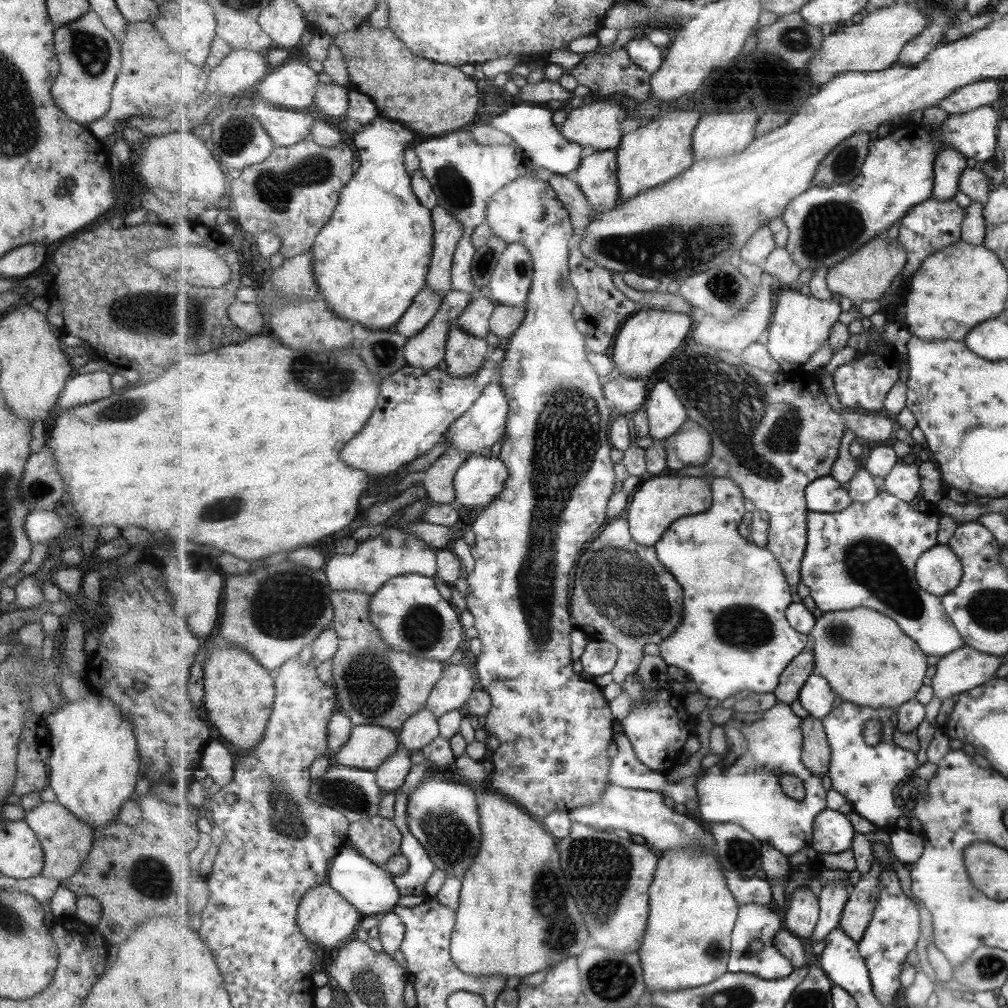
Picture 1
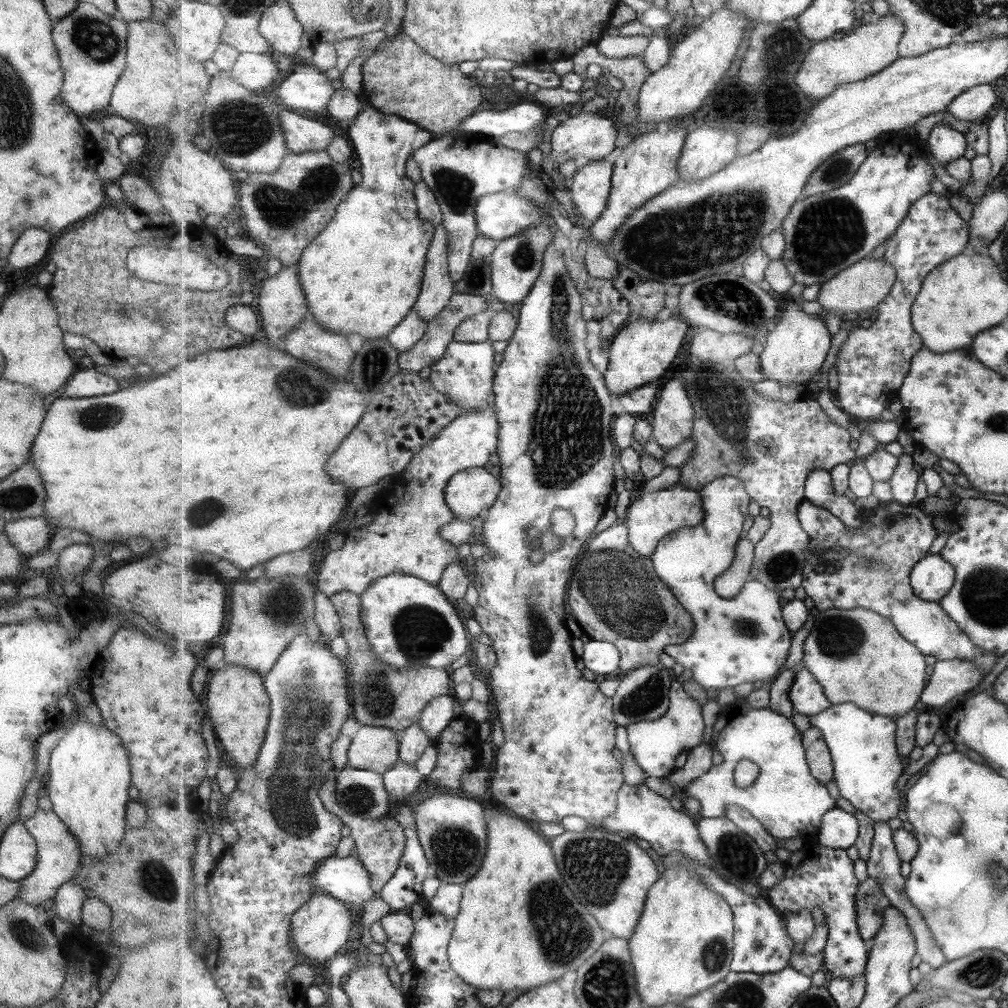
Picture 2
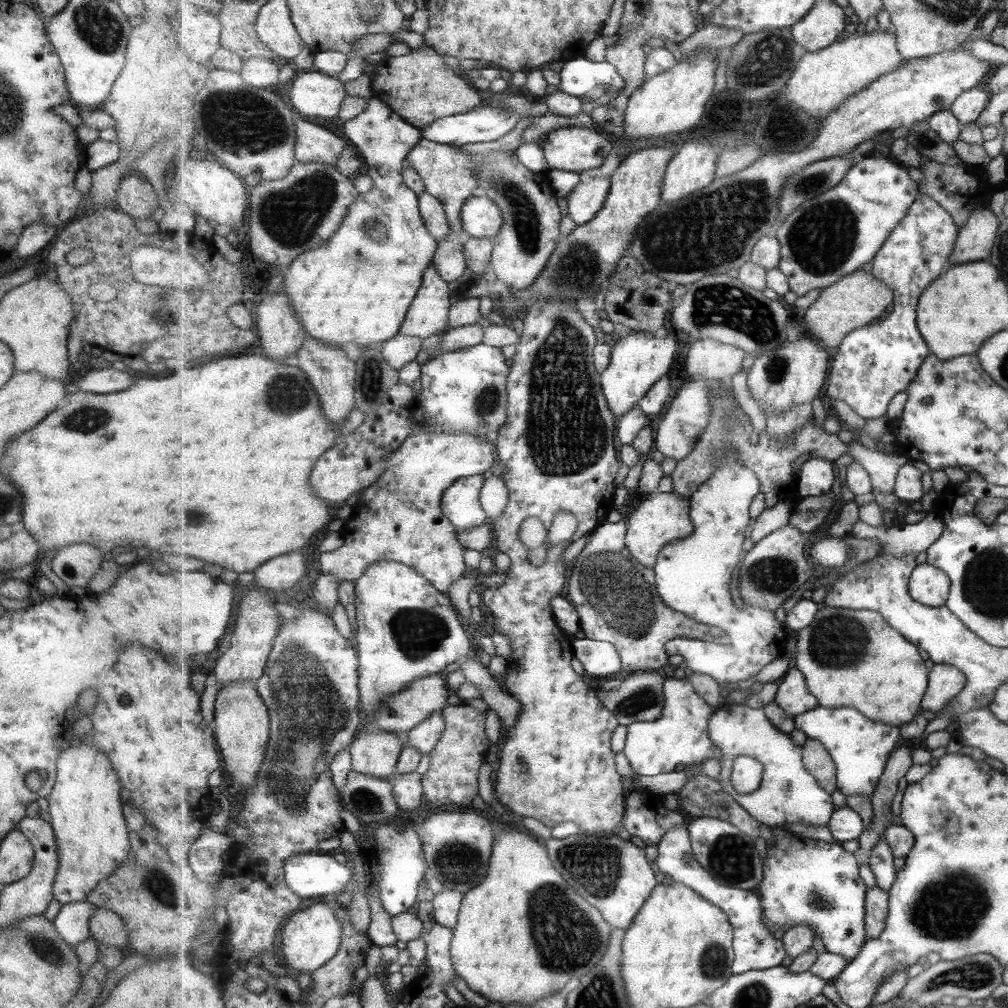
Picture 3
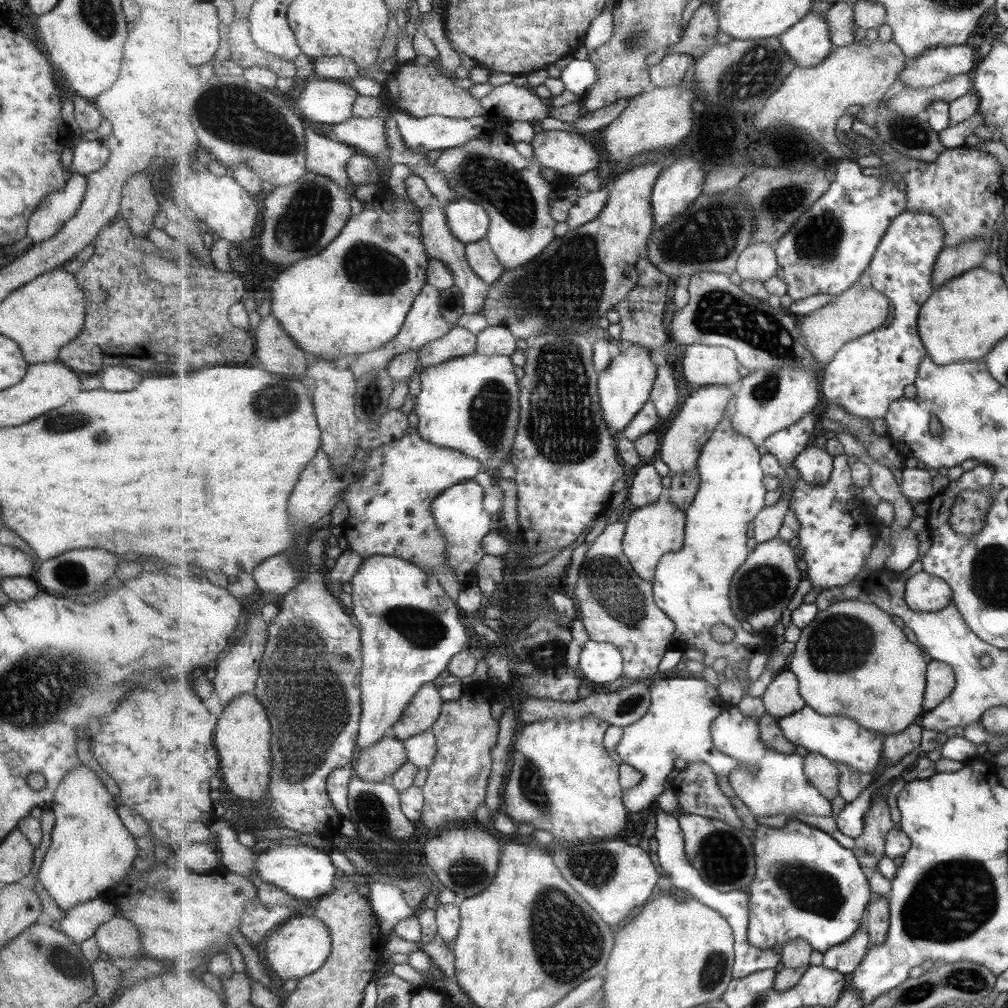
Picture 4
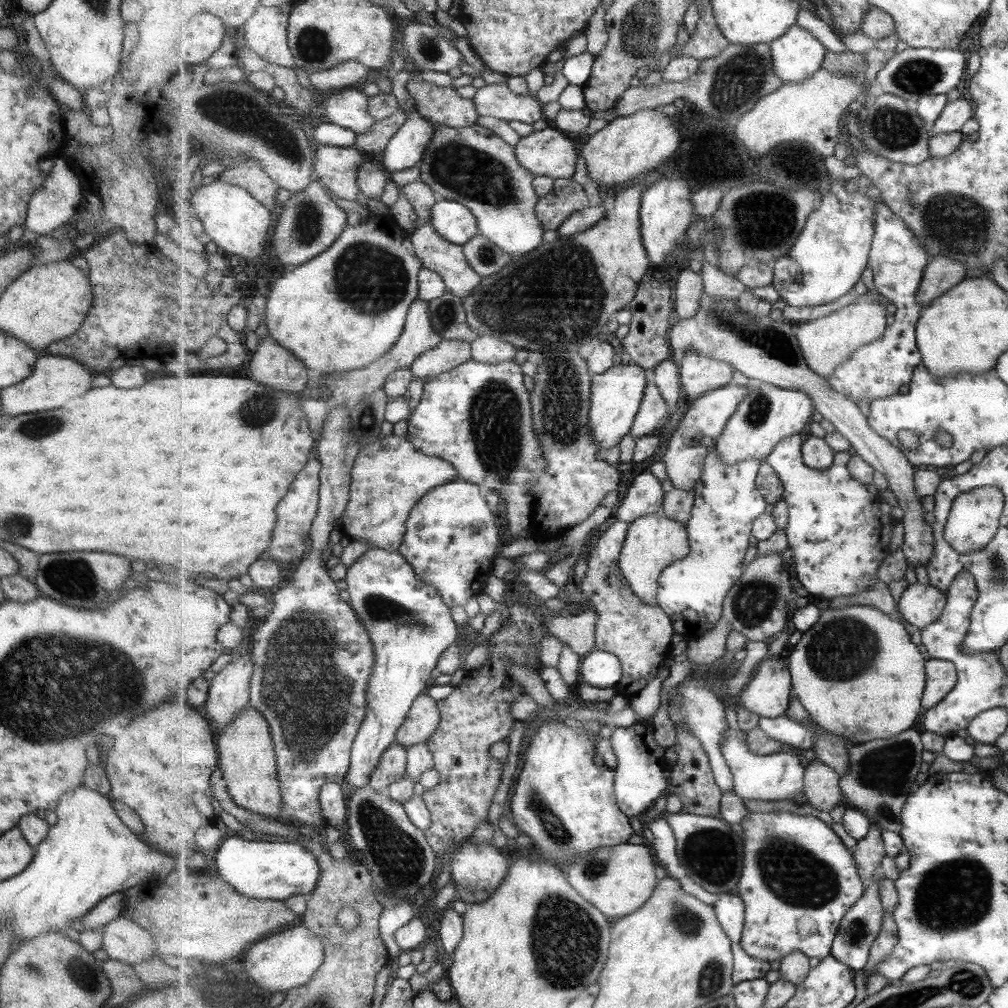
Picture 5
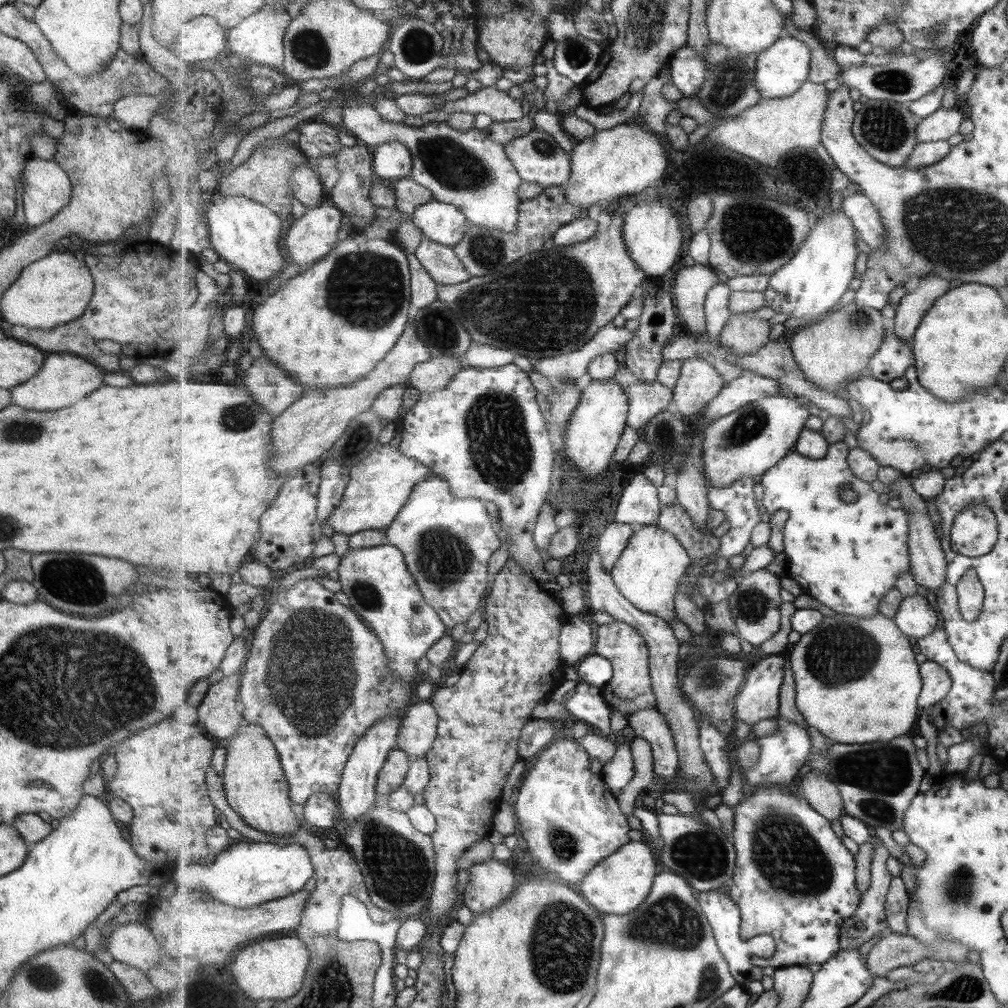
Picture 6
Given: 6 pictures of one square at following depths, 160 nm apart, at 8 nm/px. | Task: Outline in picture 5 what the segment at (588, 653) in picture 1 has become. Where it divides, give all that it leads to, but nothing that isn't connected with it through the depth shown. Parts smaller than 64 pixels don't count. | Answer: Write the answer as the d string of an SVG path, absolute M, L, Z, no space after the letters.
M595 648L582 662L583 680L595 688L615 688L623 678L620 658Z

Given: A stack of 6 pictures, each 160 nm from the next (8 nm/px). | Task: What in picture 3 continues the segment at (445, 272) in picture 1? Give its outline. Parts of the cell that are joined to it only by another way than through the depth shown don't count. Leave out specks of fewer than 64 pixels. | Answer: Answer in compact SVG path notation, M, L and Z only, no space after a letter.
M433 262L426 270L424 285L419 289L400 333L425 340L448 330L453 305L451 296L449 282L441 278Z

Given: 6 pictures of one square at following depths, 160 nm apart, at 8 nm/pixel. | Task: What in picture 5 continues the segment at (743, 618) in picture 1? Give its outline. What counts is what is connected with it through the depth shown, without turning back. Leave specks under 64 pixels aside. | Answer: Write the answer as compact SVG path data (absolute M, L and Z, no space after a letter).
M714 450L706 460L704 476L696 486L696 503L686 526L690 545L689 557L675 562L659 578L657 602L673 620L674 630L687 643L705 636L721 621L724 602L746 567L742 562L751 548L754 522L769 506L757 490L758 458L728 466Z

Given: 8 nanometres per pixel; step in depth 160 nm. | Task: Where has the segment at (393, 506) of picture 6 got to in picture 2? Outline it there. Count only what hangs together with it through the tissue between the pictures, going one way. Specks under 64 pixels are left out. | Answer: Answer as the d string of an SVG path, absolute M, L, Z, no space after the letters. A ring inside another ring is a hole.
M490 402L481 410L460 414L428 445L421 447L403 474L370 503L372 521L349 531L343 547L324 556L317 582L321 592L333 597L347 590L363 596L371 582L393 572L403 572L439 587L447 567L460 558L458 546L442 535L442 528L457 519L446 502L446 489L456 474L469 468L483 468L498 452L499 427L495 406ZM401 484L404 486L402 498ZM393 499L395 510L391 508Z

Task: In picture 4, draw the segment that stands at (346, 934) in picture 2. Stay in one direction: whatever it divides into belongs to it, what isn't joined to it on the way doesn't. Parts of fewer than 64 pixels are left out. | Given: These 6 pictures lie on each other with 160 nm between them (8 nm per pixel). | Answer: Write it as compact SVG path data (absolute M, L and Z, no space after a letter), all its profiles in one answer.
M312 915L309 918L293 916L267 938L264 951L271 975L281 983L293 978L300 980L316 973L328 961L332 948L329 927L320 918Z

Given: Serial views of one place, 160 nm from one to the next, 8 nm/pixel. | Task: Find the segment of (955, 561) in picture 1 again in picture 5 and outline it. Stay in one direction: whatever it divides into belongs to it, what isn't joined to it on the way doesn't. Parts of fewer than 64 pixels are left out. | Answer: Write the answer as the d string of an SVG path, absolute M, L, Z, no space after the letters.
M931 584L908 585L898 602L898 611L909 625L921 632L939 621L948 605L948 595Z

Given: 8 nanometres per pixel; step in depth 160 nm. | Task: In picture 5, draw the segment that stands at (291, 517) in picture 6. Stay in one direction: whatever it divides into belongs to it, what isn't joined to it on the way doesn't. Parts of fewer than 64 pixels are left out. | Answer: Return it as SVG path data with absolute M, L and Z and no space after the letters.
M315 453L307 461L307 466L292 482L289 494L277 505L277 524L273 529L273 540L268 548L271 560L277 564L294 562L301 559L305 552L309 552L307 540L310 540L312 524L320 505L320 469L322 464Z

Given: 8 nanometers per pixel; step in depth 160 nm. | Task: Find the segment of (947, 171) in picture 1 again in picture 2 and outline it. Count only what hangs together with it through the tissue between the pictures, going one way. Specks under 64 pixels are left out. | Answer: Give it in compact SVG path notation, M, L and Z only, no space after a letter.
M939 122L933 127L928 141L931 156L945 169L953 160L965 157L968 148L965 134L957 132L947 122Z

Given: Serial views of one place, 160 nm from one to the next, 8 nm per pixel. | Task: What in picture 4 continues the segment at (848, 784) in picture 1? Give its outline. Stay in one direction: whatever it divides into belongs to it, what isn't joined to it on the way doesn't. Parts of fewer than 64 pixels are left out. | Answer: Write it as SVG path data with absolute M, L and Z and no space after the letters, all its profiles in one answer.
M805 706L805 709L795 714L780 718L778 725L783 729L789 742L803 746L809 753L823 754L833 762L841 761L848 764L859 772L871 773L880 763L886 735L865 730L856 720L848 716L825 716Z

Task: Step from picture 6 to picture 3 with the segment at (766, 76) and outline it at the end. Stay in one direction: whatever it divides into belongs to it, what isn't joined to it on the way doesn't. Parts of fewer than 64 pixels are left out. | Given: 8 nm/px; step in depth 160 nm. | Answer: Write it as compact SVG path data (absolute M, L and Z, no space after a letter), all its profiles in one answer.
M833 1L816 2L809 14L791 27L795 42L808 52L817 52L835 44L839 36L846 36L856 27L844 9Z

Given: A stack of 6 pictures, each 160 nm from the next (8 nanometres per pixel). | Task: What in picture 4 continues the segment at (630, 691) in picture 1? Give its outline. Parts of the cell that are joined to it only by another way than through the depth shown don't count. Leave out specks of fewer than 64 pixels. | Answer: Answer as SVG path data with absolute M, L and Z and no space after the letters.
M693 677L654 679L650 687L653 706L639 722L624 727L624 735L617 745L616 752L623 763L634 766L642 775L642 781L633 788L624 790L624 805L629 812L645 812L655 800L665 792L669 774L675 770L675 758L682 758L685 762L703 761L713 767L717 776L731 776L731 773L740 765L737 759L721 752L714 742L712 726L714 722L729 710L729 704L720 697L720 691L705 679Z

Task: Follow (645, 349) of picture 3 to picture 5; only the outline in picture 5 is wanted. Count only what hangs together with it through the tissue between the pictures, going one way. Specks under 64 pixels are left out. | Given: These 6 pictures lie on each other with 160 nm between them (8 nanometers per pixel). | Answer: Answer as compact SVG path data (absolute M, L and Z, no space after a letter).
M630 361L623 365L617 363L607 373L592 376L590 425L594 443L601 450L609 450L613 446L619 448L625 435L631 432L633 422L635 422L637 412L639 412L645 396L644 390L648 383L645 374L645 368Z

